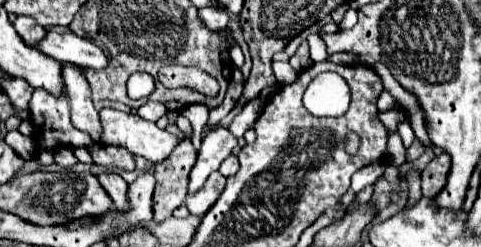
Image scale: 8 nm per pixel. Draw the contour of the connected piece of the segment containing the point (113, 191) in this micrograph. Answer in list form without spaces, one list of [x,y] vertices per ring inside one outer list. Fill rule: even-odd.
[[[102,172],[102,174],[98,174],[98,180],[104,186],[104,190],[108,192],[108,196],[112,198],[116,210],[128,210],[128,184],[126,184],[126,180],[122,180],[122,176],[118,176],[116,172]]]

